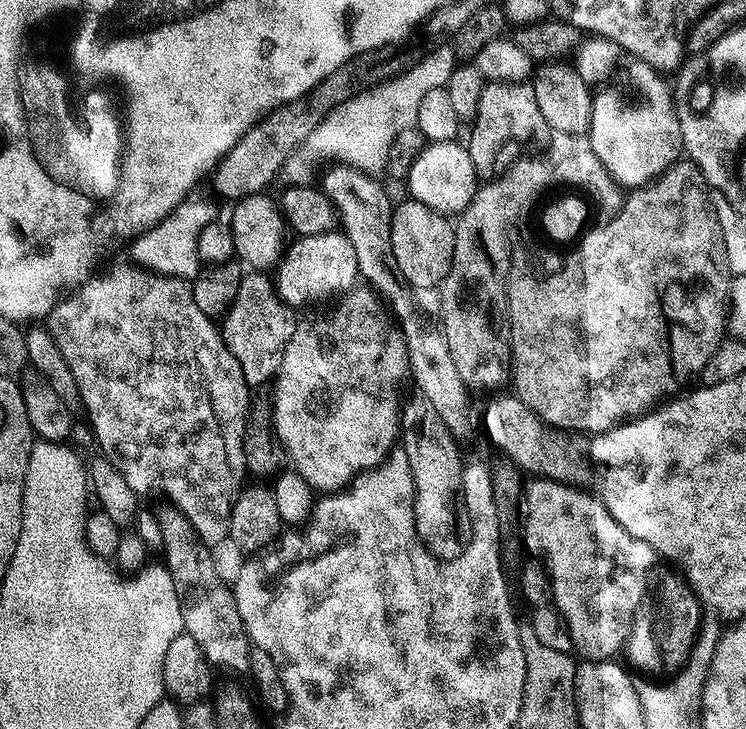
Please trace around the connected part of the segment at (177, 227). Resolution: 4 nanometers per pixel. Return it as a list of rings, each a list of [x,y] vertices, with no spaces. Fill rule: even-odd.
[[[189,198],[183,200],[162,222],[158,222],[149,232],[144,232],[131,241],[131,259],[143,268],[162,272],[168,276],[178,276],[191,281],[200,275],[202,261],[198,254],[198,234],[218,219],[216,208],[208,200]]]

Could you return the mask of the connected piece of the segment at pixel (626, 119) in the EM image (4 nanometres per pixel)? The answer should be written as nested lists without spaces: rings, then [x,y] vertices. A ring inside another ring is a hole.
[[[640,66],[637,67],[636,72],[636,89],[633,92],[623,92],[620,88],[608,88],[612,86],[604,86],[599,89],[593,95],[592,98],[592,117],[588,123],[588,131],[586,133],[586,139],[589,140],[590,150],[594,154],[598,154],[598,158],[602,158],[602,166],[606,166],[606,170],[613,176],[616,180],[616,183],[620,185],[621,189],[624,190],[635,190],[638,188],[644,187],[646,184],[651,184],[656,177],[661,176],[666,169],[669,168],[672,164],[676,163],[677,160],[681,159],[682,153],[684,152],[683,144],[683,131],[679,128],[679,118],[677,116],[677,109],[674,103],[674,92],[670,87],[668,89],[668,84],[663,75],[655,70],[649,70],[647,67]]]

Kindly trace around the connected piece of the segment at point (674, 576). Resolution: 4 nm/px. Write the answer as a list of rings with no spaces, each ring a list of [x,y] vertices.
[[[664,562],[653,564],[652,569],[648,571],[648,588],[640,600],[636,619],[632,621],[632,633],[628,636],[627,663],[633,669],[641,668],[644,671],[641,673],[644,674],[675,673],[683,668],[684,661],[688,659],[688,653],[692,651],[692,645],[696,642],[701,623],[702,605],[692,585],[675,567]]]

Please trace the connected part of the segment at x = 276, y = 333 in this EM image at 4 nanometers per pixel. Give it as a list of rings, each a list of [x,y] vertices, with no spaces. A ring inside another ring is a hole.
[[[249,271],[238,286],[238,294],[222,317],[224,345],[234,354],[249,386],[264,384],[280,370],[282,354],[296,329],[298,319],[294,308],[277,292],[277,285],[259,271]]]

